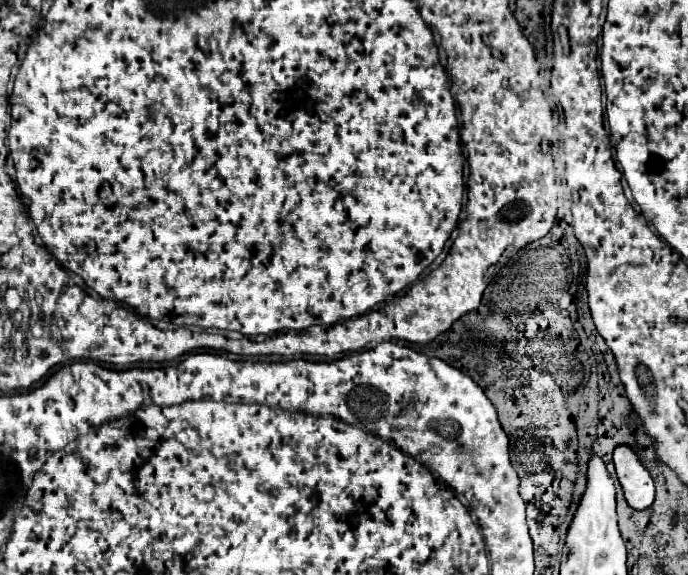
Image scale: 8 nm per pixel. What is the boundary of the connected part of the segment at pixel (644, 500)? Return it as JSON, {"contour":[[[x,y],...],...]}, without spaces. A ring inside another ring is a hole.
{"contour":[[[620,445],[614,451],[614,467],[626,503],[636,511],[648,509],[654,503],[654,481],[644,465],[640,465],[636,453],[630,447]]]}

